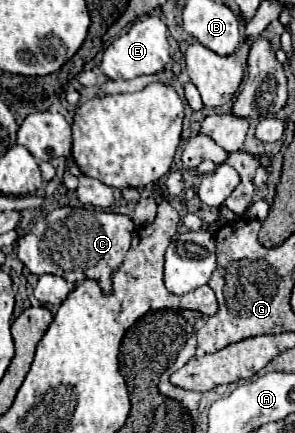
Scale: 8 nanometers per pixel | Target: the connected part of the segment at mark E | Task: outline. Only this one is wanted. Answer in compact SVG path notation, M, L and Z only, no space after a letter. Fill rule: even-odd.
M147 16L145 20L137 20L125 34L121 34L105 52L101 62L101 72L109 80L131 80L143 74L155 74L161 72L169 56L169 42L167 42L167 26L157 16Z

